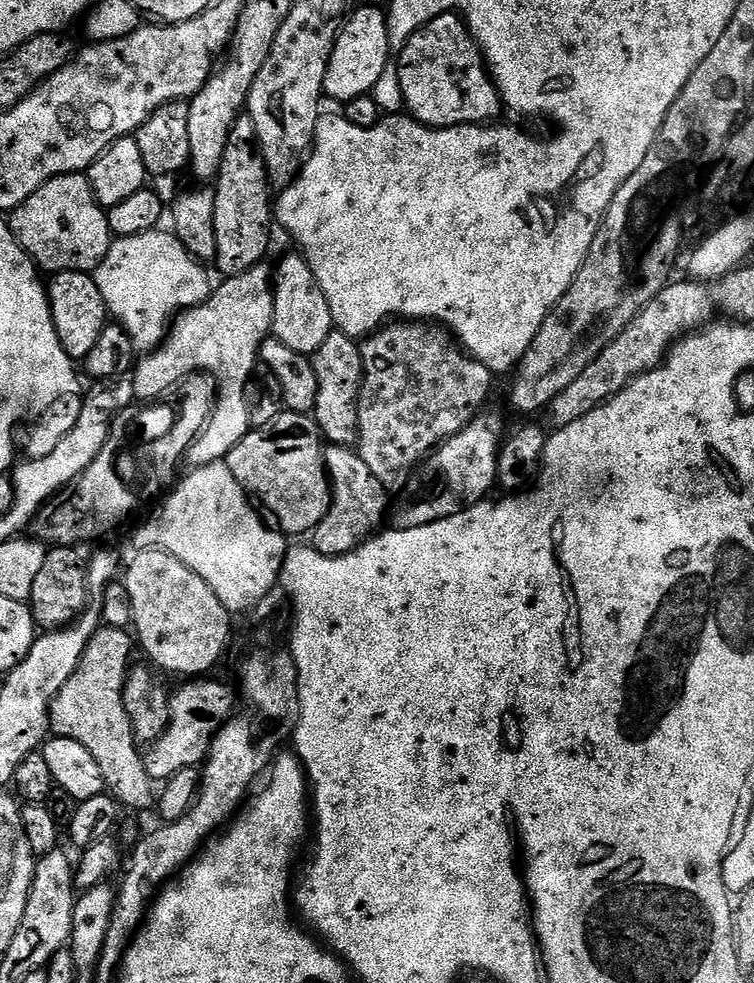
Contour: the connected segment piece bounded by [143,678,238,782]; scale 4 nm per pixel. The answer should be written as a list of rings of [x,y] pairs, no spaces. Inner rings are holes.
[[[188,678],[175,693],[169,695],[168,728],[151,745],[149,752],[143,753],[146,774],[154,782],[169,780],[178,770],[186,770],[203,765],[208,758],[208,751],[216,732],[233,715],[238,704],[238,696],[220,680],[212,678]]]

